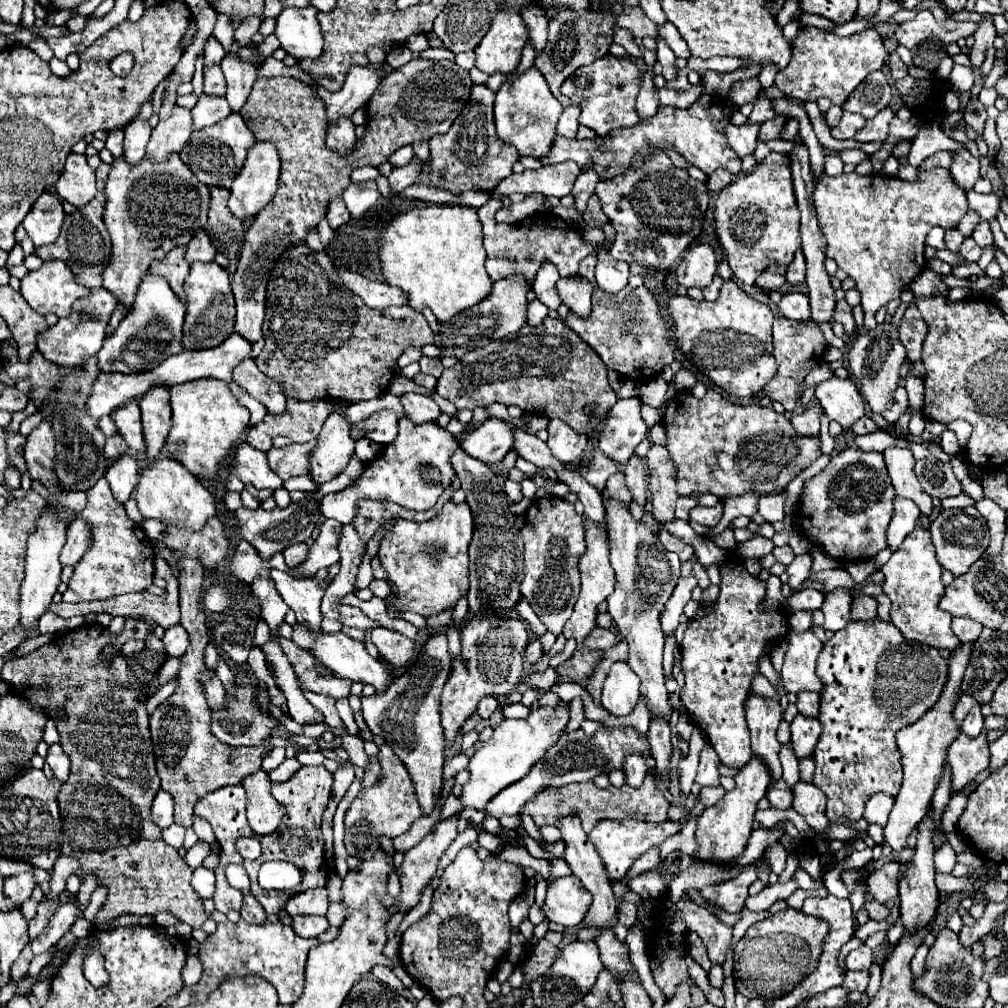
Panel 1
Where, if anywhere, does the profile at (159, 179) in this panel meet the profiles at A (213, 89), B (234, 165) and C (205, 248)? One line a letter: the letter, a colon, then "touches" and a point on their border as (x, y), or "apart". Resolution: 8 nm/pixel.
A: apart
B: touches (192, 172)
C: touches (191, 238)

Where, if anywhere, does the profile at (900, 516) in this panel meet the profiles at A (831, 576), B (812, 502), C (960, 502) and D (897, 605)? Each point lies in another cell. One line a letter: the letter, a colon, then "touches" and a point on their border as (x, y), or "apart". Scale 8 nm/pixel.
A: apart
B: touches (889, 521)
C: apart
D: touches (904, 538)

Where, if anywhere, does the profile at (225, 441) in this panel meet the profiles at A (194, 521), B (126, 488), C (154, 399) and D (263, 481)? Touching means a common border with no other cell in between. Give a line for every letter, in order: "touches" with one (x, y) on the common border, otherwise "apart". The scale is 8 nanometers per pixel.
A: touches (183, 466)
B: apart
C: touches (171, 417)
D: touches (234, 450)

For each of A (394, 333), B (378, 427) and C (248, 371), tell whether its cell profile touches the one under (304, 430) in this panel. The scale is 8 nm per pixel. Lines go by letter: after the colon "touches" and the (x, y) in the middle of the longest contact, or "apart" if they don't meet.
A: touches (310, 399)
B: apart
C: touches (280, 414)

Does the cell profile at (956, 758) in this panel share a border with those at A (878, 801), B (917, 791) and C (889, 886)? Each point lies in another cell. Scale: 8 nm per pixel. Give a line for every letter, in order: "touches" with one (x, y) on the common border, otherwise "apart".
A: apart
B: touches (950, 744)
C: apart

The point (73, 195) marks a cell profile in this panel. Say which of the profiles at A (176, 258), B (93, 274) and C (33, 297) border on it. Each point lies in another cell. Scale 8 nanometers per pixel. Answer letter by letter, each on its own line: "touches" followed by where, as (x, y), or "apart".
A: apart
B: touches (93, 197)
C: apart

